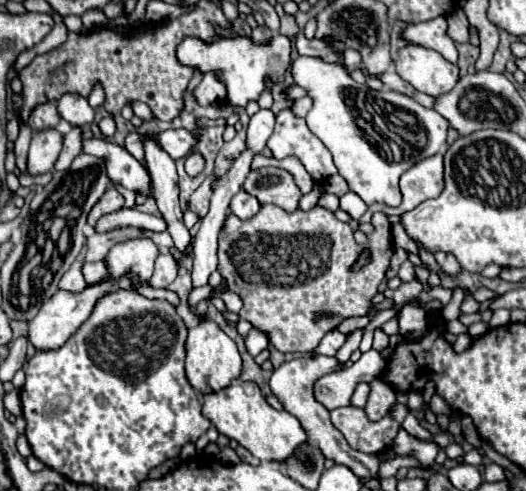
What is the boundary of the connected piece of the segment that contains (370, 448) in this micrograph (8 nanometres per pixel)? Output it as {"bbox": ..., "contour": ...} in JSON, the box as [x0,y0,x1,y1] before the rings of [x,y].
{"bbox":[330,403,408,455],"contour":[[[402,403],[394,405],[392,411],[376,423],[368,421],[364,409],[356,409],[350,405],[330,411],[332,425],[344,435],[348,445],[356,451],[372,453],[372,455],[378,455],[392,447],[394,437],[398,435],[406,415],[408,415],[408,407]]]}

